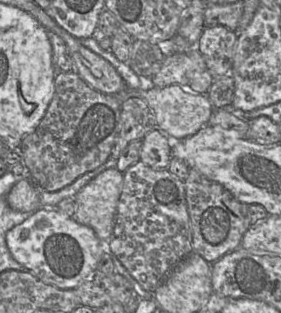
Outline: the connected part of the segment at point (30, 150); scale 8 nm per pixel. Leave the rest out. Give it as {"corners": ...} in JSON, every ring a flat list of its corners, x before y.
{"corners":[[74,70,57,72,54,95,38,127,25,135,19,146,26,176,41,190,56,192,73,183,78,177,95,170,110,157,120,132,121,102,117,96,101,93,89,86]]}

